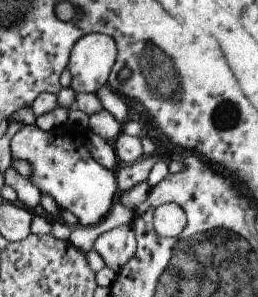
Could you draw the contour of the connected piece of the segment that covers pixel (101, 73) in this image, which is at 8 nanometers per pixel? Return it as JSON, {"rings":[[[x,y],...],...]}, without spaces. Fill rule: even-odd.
{"rings":[[[90,33],[80,37],[68,57],[68,71],[72,77],[70,89],[94,95],[100,87],[106,87],[114,63],[116,45],[108,35]]]}

